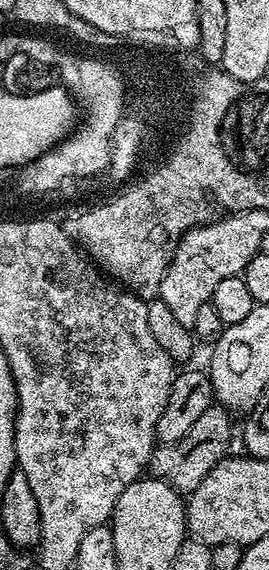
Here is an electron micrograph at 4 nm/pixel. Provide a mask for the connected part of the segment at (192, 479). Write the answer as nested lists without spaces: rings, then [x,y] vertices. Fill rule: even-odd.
[[[213,406],[190,426],[190,430],[178,442],[160,444],[152,449],[152,457],[148,460],[147,471],[155,479],[164,480],[181,494],[191,494],[202,486],[202,478],[218,466],[218,462],[229,455],[228,443],[232,440],[232,420],[227,408]]]

